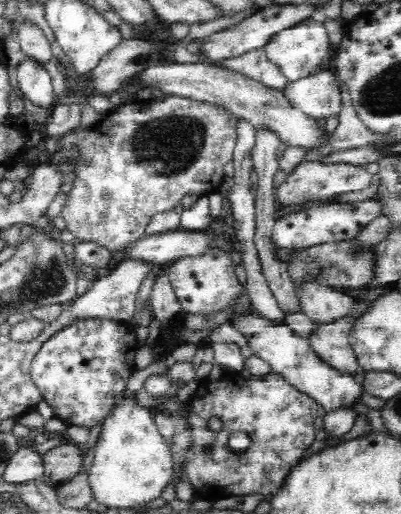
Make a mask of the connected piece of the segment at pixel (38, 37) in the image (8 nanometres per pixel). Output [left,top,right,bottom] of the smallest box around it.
[17,20,52,65]

